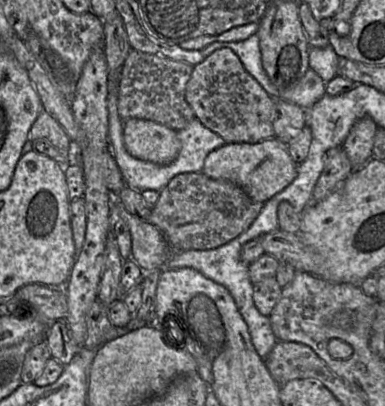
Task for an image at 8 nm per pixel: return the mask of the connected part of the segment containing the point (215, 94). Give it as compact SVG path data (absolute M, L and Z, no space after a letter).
M228 48L215 51L194 66L186 87L186 101L196 119L227 143L258 143L274 137L274 100L245 70L238 56Z

